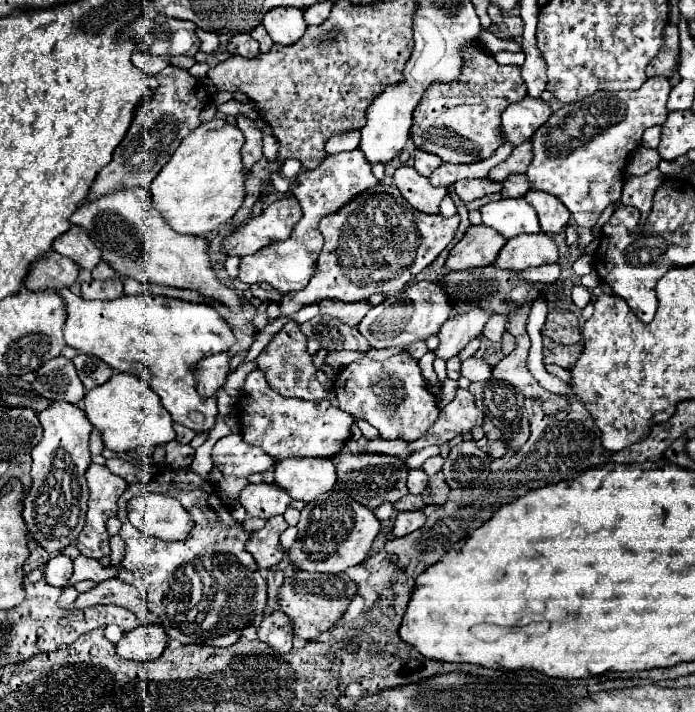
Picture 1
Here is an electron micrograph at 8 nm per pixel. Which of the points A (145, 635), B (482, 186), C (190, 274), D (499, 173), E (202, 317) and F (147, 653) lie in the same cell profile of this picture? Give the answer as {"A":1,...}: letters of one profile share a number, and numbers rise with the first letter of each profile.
{"A":1,"B":2,"C":3,"D":4,"E":5,"F":1}

